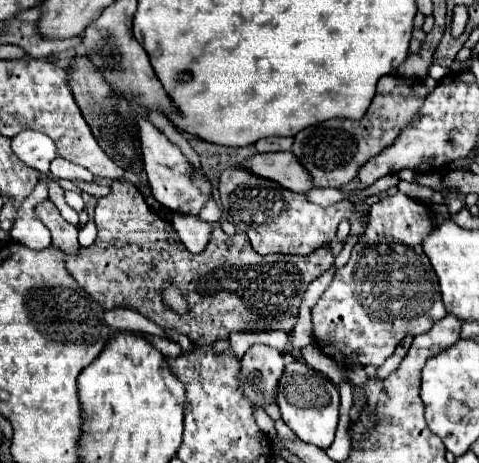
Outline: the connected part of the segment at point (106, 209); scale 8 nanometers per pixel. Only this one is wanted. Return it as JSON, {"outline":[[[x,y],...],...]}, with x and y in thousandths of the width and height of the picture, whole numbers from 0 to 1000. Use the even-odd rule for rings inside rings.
{"outline":[[[234,391],[234,413],[205,430],[200,443],[200,490],[205,512],[188,533],[167,533],[167,542],[146,555],[138,551],[138,581],[159,603],[159,611],[196,641],[217,667],[263,663],[288,672],[338,711],[367,711],[388,724],[401,745],[443,745],[447,737],[476,732],[480,719],[497,715],[568,715],[585,711],[605,719],[618,702],[622,672],[639,620],[668,598],[693,568],[697,555],[685,533],[647,546],[643,555],[614,551],[539,551],[530,546],[514,503],[476,508],[455,482],[443,482],[443,512],[422,546],[397,546],[388,529],[372,516],[359,477],[338,473],[317,456],[284,400],[267,391]],[[338,616],[372,616],[397,667],[388,676],[363,676],[338,650]]]}

